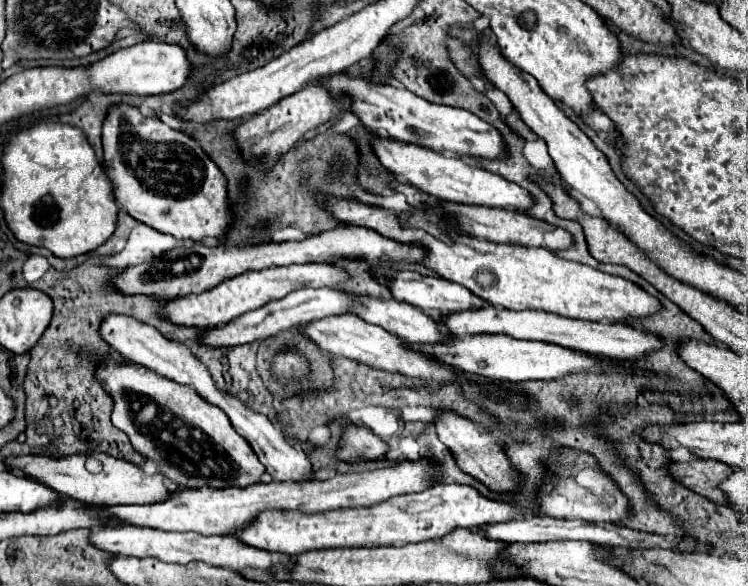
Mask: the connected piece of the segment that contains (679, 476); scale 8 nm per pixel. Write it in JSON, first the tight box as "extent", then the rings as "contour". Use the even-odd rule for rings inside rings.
{"extent":[668,459,732,505],"contour":[[[692,459],[688,463],[672,461],[668,463],[668,473],[686,489],[692,489],[694,493],[700,493],[702,497],[708,497],[710,501],[716,501],[720,505],[726,503],[726,497],[724,493],[720,493],[718,483],[732,473],[728,465],[704,459]]]}

